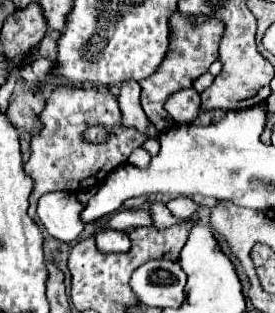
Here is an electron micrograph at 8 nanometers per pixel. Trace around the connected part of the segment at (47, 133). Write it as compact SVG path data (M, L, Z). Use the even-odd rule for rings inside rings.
M58 86L58 90L54 90L46 100L42 122L44 128L32 138L32 156L24 164L24 172L34 182L28 208L30 218L36 216L36 202L42 194L54 190L80 192L102 184L106 176L122 166L128 156L146 140L146 136L138 130L122 126L118 102L110 94L102 94L96 88L78 90L74 86ZM92 126L104 126L108 130L108 140L86 142L84 130Z

